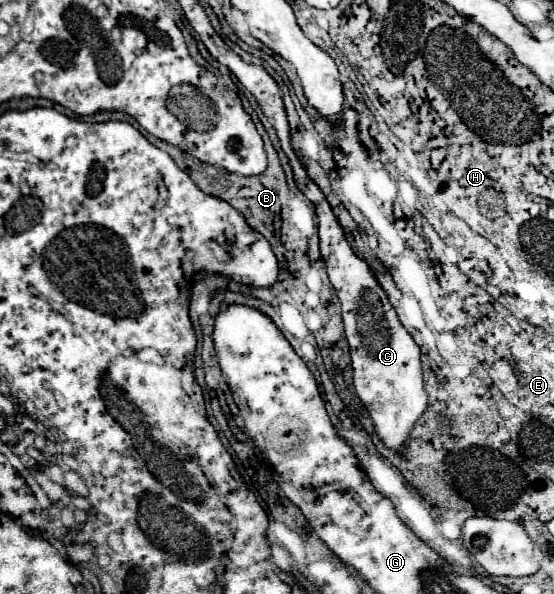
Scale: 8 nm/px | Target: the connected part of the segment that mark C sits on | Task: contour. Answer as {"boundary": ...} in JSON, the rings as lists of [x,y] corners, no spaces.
{"boundary":[[[292,153],[290,165],[298,189],[314,203],[318,215],[318,233],[320,233],[320,251],[326,261],[330,283],[342,305],[342,319],[346,329],[346,339],[350,343],[352,367],[354,367],[354,387],[362,403],[366,405],[378,437],[386,447],[400,451],[408,439],[412,425],[426,411],[428,399],[422,387],[422,363],[420,349],[412,335],[400,323],[394,307],[390,305],[384,289],[380,287],[374,271],[362,261],[346,241],[344,229],[340,227],[336,215],[332,213],[330,203],[326,201],[320,187],[308,177],[306,167]]]}

